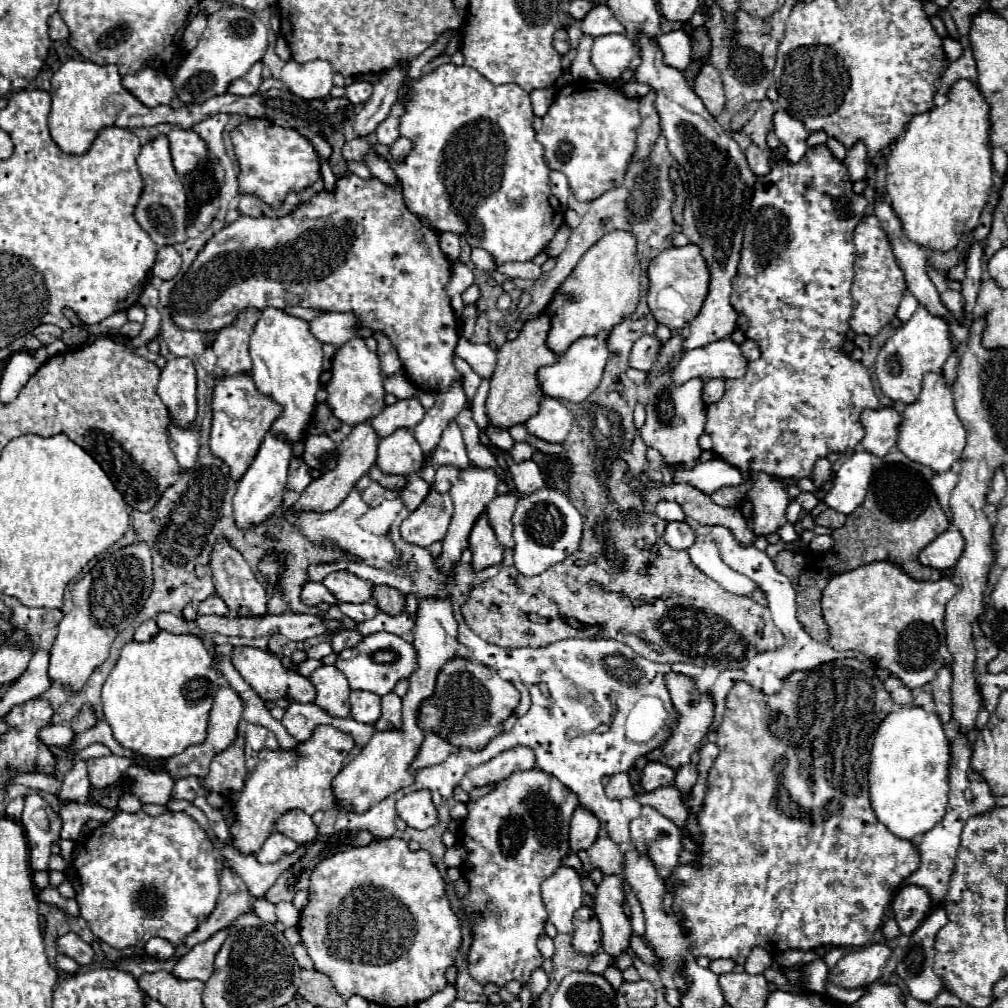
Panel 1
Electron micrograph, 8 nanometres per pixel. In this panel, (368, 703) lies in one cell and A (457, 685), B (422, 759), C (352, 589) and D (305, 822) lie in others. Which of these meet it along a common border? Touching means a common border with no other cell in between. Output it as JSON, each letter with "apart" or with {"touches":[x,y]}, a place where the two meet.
{"A":"apart","B":"apart","C":"apart","D":"apart"}

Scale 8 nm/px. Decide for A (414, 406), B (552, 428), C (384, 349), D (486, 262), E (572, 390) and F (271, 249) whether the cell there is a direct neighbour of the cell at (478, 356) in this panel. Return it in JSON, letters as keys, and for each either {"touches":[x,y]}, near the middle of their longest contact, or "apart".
{"A":"apart","B":"apart","C":"apart","D":"apart","E":"apart","F":{"touches":[456,345]}}

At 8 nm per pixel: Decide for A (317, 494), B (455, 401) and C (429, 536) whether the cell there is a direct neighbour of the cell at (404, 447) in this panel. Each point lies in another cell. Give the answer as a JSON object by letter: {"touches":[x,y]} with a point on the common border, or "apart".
{"A":{"touches":[376,451]},"B":{"touches":[418,443]},"C":{"touches":[421,466]}}

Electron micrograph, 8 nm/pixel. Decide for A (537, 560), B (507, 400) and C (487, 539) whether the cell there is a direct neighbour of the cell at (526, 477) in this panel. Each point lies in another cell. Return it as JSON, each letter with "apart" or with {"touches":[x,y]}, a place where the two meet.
{"A":{"touches":[527,494]},"B":"apart","C":"apart"}

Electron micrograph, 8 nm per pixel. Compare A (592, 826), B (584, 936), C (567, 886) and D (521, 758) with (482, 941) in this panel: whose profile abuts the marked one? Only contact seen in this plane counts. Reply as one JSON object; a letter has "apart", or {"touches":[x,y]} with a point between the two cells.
{"A":{"touches":[568,829]},"B":"apart","C":{"touches":[540,892]},"D":{"touches":[515,772]}}

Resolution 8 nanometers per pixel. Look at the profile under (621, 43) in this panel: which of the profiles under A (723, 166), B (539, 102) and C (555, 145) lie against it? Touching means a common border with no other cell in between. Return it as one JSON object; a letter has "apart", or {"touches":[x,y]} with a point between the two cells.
{"A":{"touches":[635,48]},"B":"apart","C":{"touches":[607,82]}}

